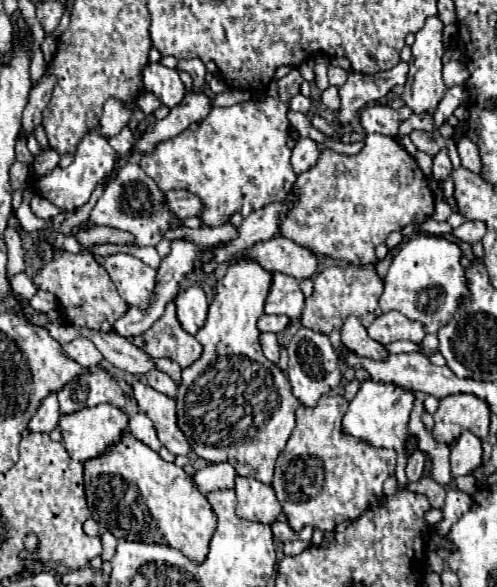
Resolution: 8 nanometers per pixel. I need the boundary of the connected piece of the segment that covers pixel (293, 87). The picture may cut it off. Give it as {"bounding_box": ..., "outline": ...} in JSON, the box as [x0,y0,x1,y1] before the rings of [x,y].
{"bounding_box":[279,67,303,103],"outline":[[[293,67],[283,79],[279,79],[279,99],[287,103],[293,95],[297,95],[301,81],[303,81],[303,77],[301,77],[299,69]]]}

